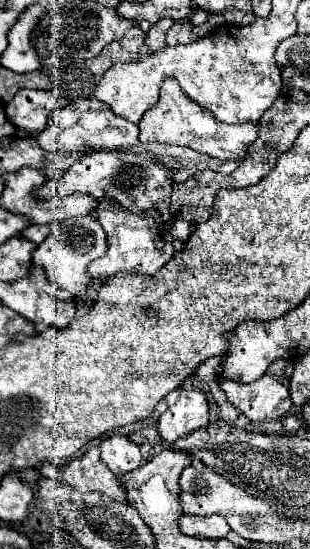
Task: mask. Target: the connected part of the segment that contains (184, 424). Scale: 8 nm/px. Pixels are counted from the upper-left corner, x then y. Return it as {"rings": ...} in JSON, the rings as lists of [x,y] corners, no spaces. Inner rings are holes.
{"rings":[[[183,382],[177,390],[173,390],[167,398],[167,412],[163,412],[159,416],[159,436],[167,442],[167,440],[179,440],[195,430],[201,430],[209,424],[209,404],[207,404],[207,398],[201,390],[193,388],[191,382]]]}

